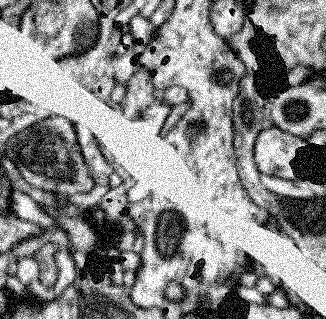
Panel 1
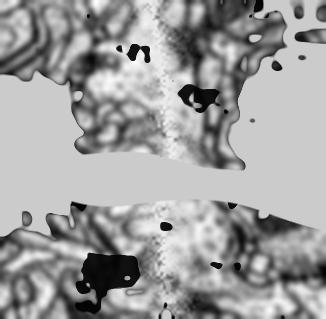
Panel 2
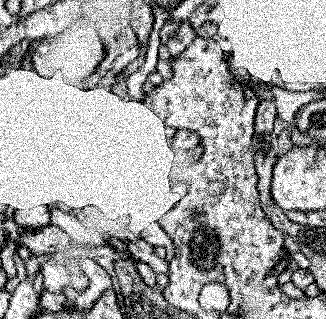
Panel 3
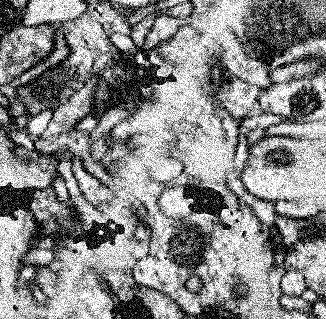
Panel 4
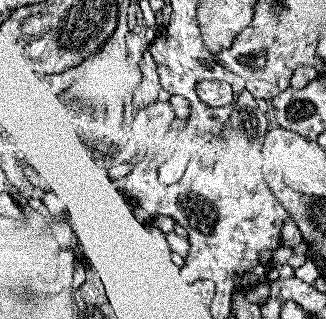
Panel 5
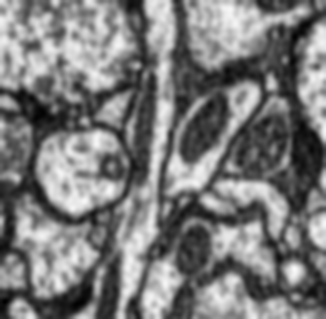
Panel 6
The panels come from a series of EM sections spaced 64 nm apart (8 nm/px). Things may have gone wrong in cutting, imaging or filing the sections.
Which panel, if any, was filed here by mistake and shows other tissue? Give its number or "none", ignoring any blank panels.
6

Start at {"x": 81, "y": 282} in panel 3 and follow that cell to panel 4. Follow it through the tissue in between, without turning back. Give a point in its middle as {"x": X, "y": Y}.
{"x": 45, "y": 277}

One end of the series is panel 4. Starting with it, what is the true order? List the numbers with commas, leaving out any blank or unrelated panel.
4, 2, 3, 1, 5

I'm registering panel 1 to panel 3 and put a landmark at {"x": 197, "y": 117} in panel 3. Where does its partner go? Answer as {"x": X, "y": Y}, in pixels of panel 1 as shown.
{"x": 181, "y": 74}

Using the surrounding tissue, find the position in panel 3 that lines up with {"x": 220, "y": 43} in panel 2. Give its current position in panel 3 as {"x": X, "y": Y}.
{"x": 273, "y": 88}

